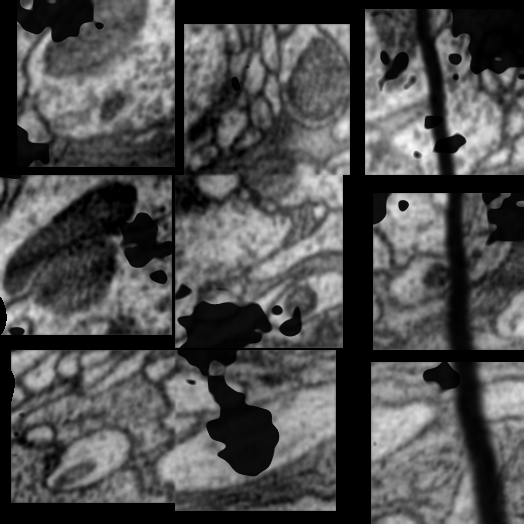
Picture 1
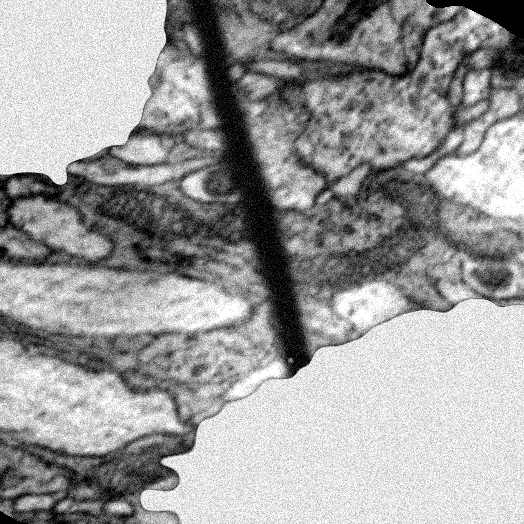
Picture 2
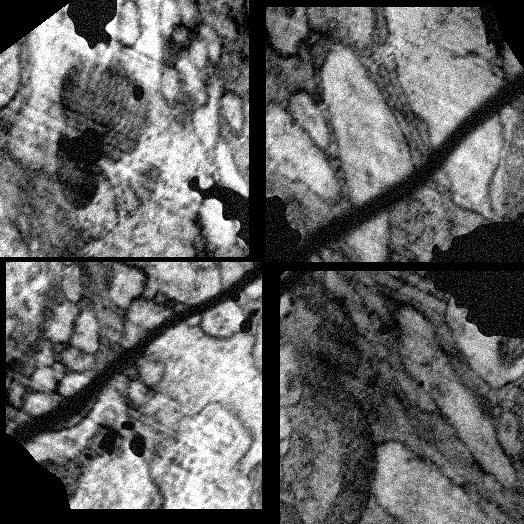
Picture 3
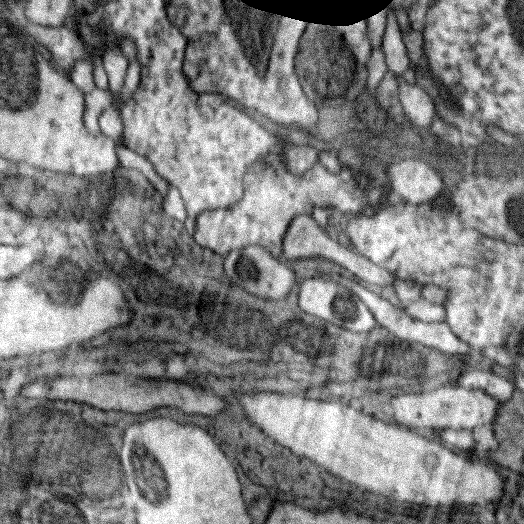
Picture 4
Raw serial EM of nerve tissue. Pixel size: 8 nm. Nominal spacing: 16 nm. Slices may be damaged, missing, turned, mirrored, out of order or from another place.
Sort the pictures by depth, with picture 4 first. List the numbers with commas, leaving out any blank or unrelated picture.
4, 1, 2, 3

